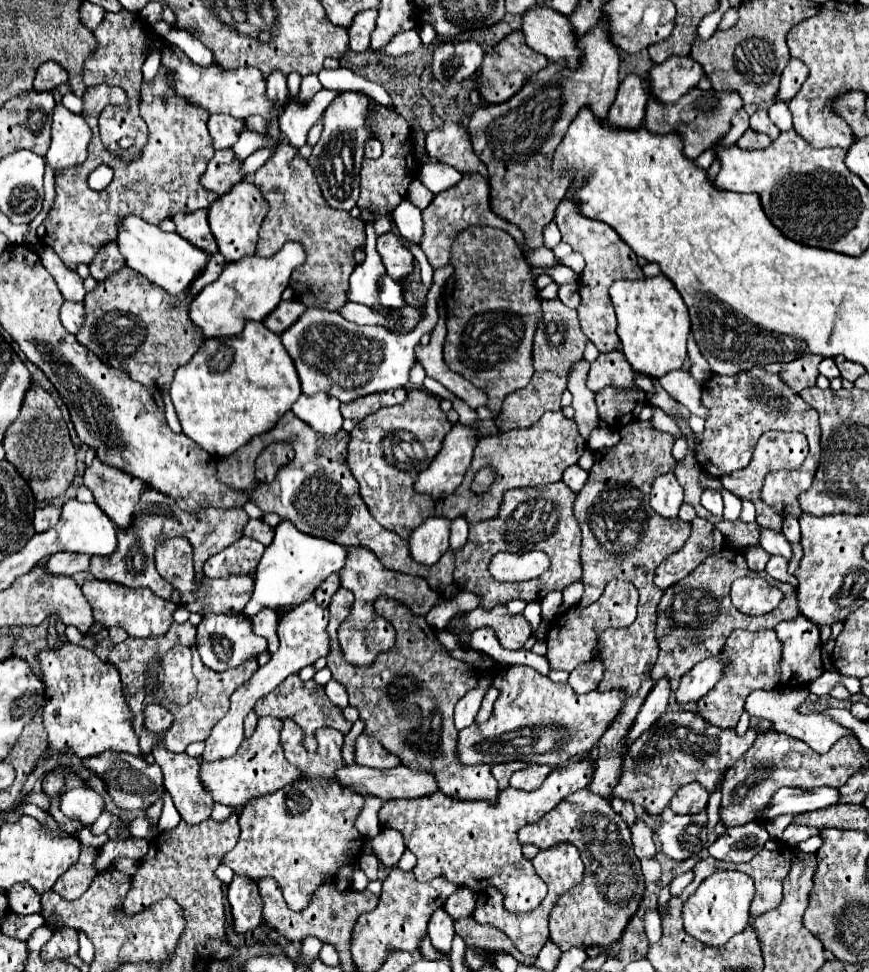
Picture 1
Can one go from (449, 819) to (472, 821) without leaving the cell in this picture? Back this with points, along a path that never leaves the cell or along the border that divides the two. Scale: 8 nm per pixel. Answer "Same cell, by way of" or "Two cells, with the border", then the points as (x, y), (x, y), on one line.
Same cell, by way of (456, 816), (465, 824)

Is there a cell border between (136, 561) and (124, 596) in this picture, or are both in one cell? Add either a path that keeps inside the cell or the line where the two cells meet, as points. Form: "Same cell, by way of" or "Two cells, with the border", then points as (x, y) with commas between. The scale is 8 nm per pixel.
Two cells, with the border (95, 578), (102, 581), (113, 581), (114, 583), (120, 583), (120, 585), (134, 589), (148, 588), (152, 590), (154, 595), (179, 605)

